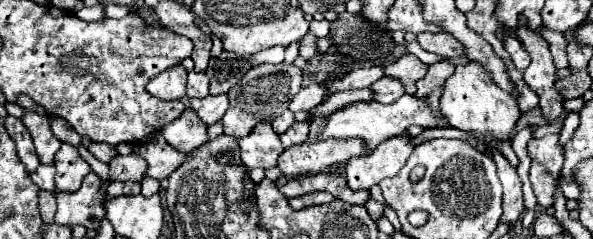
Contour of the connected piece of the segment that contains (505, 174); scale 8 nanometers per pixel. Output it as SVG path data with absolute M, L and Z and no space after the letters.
M486 151L486 155L490 155L496 161L498 177L500 177L502 187L504 187L504 197L502 197L504 213L502 213L500 221L502 223L514 223L524 213L524 197L522 197L520 175L516 173L516 167L512 167L500 151L496 151L496 153Z

